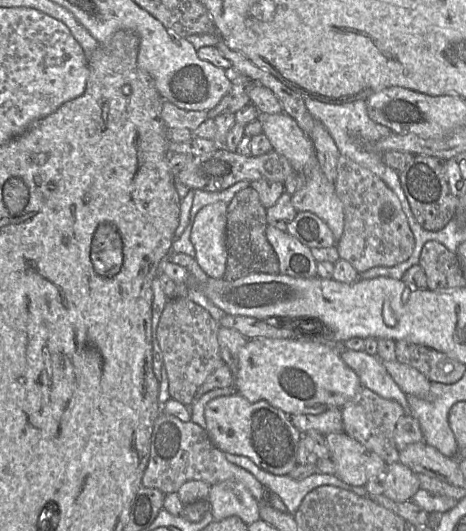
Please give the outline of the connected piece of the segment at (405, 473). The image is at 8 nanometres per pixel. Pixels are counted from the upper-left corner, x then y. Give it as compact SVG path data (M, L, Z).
M399 462L389 465L383 478L383 495L395 502L411 501L420 489L418 474Z

